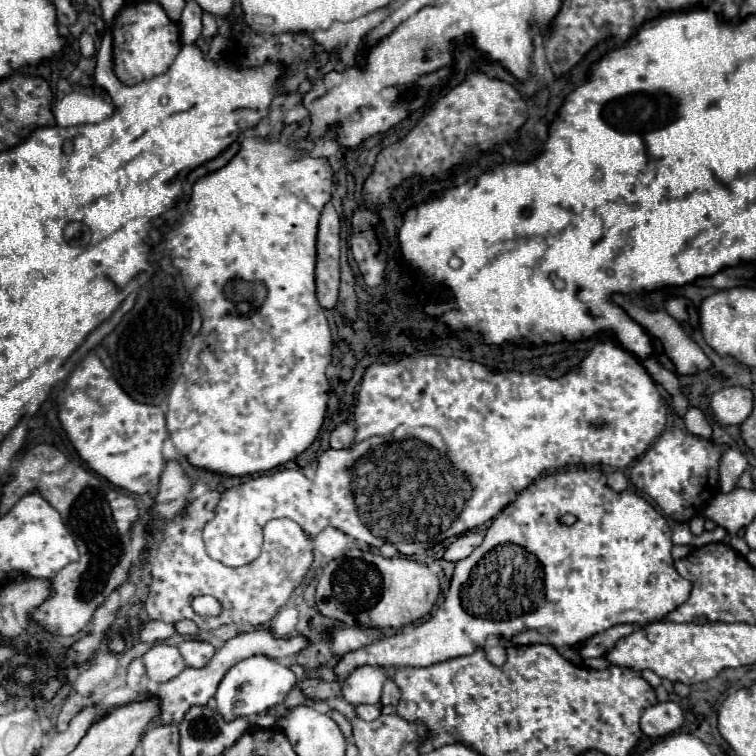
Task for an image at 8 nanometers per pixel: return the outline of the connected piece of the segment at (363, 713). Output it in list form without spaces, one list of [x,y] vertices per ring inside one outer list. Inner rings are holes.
[[[358,705],[356,715],[364,721],[372,721],[380,715],[380,709],[382,709],[382,705]]]

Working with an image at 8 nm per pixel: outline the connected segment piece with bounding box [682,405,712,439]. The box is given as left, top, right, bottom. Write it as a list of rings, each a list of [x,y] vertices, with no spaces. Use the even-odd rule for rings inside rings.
[[[688,407],[688,411],[684,413],[684,425],[686,425],[686,429],[690,431],[690,433],[694,433],[694,435],[700,435],[700,437],[706,437],[706,439],[710,439],[710,433],[712,433],[712,429],[710,429],[710,423],[706,421],[706,417],[704,417],[704,413],[698,409],[698,407]]]

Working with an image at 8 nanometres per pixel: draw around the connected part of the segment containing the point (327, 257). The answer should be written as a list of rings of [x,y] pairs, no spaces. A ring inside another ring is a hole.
[[[332,203],[322,211],[318,227],[318,263],[316,263],[316,293],[324,309],[334,309],[338,303],[340,285],[340,217]]]

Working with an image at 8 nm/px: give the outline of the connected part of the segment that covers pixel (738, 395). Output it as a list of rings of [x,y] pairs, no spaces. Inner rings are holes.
[[[724,387],[712,395],[712,411],[722,425],[740,425],[754,409],[754,395],[748,387]]]

